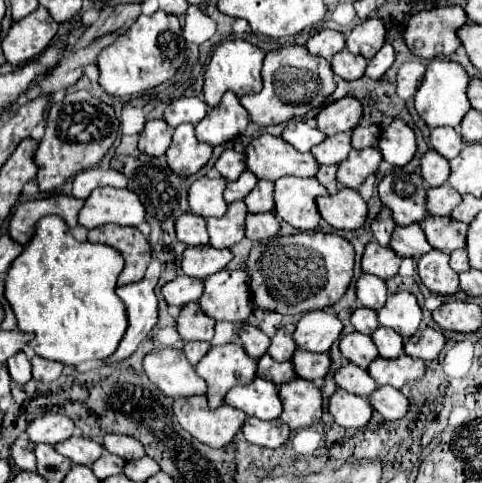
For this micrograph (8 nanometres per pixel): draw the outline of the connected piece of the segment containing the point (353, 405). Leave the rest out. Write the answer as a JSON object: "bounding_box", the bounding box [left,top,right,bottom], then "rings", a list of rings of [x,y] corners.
{"bounding_box":[328,389,372,429],"rings":[[[338,389],[330,397],[328,411],[334,417],[334,421],[346,429],[348,427],[352,427],[352,429],[364,427],[372,417],[372,407],[366,399],[362,399],[360,395],[350,395],[342,389]]]}

